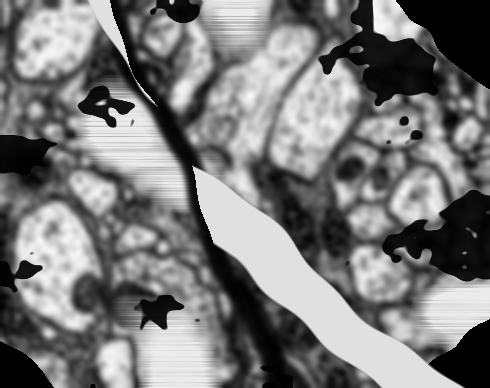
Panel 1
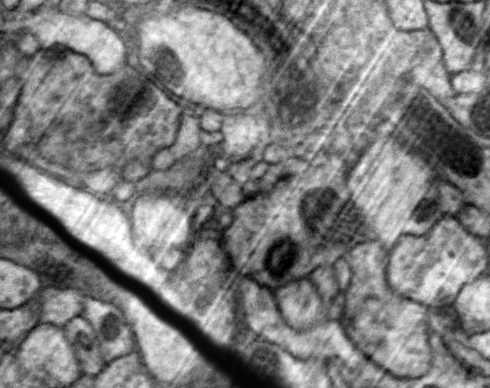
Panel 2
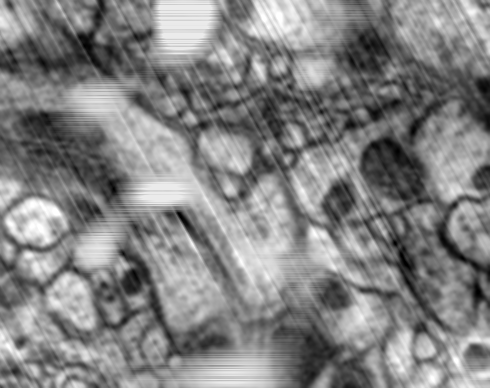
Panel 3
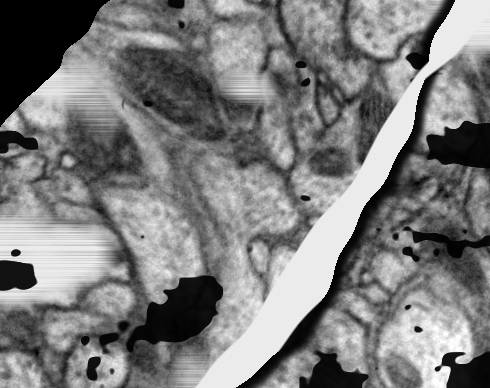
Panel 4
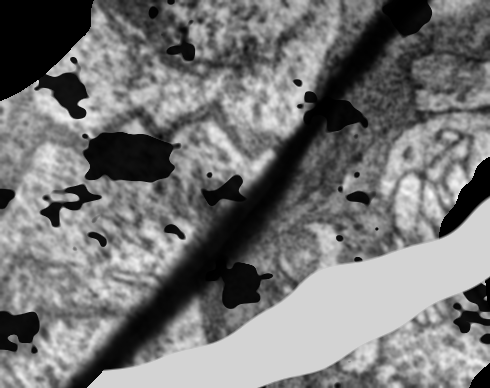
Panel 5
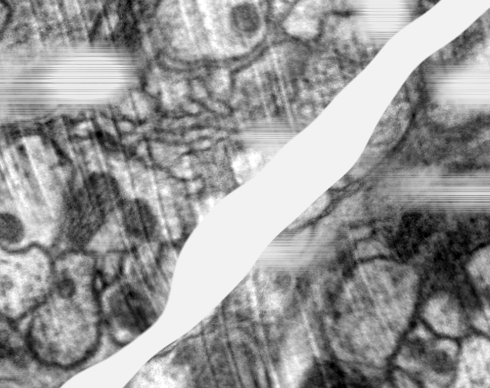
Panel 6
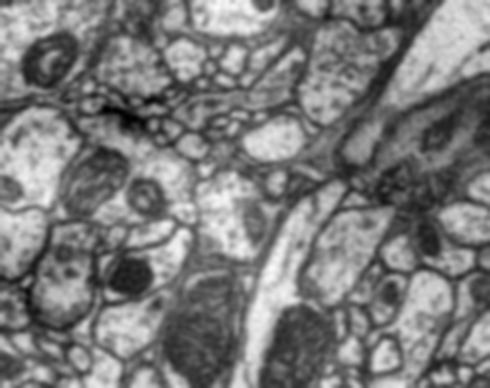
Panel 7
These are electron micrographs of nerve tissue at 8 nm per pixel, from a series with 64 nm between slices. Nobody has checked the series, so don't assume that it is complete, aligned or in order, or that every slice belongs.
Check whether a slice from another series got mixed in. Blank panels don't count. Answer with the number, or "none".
5

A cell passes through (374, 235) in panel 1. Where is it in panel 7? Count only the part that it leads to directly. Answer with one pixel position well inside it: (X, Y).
(396, 254)

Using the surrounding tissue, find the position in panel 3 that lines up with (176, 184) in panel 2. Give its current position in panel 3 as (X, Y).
(240, 123)

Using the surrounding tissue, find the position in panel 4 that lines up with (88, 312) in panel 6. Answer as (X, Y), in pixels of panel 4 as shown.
(309, 48)

